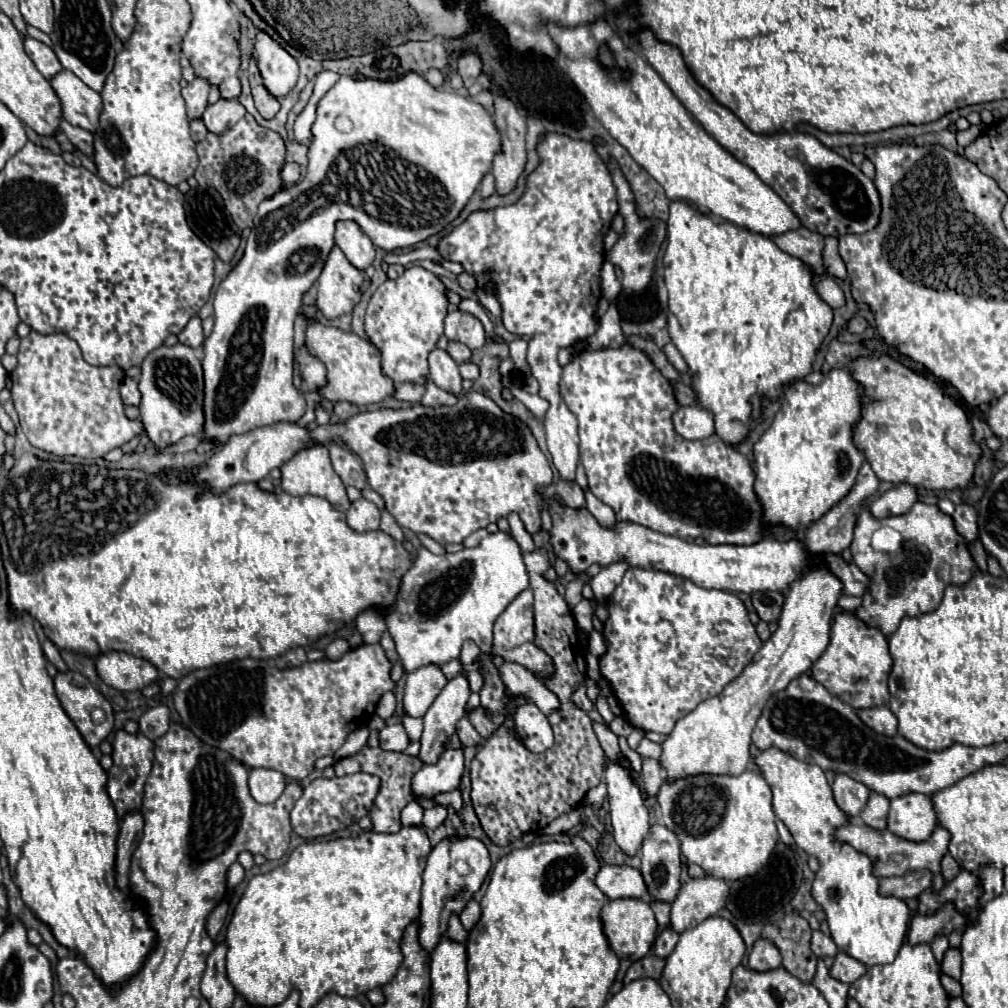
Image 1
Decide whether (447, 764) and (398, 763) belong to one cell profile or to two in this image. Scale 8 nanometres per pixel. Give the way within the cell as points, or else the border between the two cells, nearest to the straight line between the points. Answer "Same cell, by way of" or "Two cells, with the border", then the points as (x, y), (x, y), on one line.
Two cells, with the border (415, 797), (413, 787), (411, 784), (412, 777), (422, 768), (422, 765), (424, 763)

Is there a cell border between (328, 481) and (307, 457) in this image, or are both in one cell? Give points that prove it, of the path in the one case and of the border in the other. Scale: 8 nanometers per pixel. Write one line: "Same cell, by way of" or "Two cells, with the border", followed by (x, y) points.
Same cell, by way of (314, 470)

